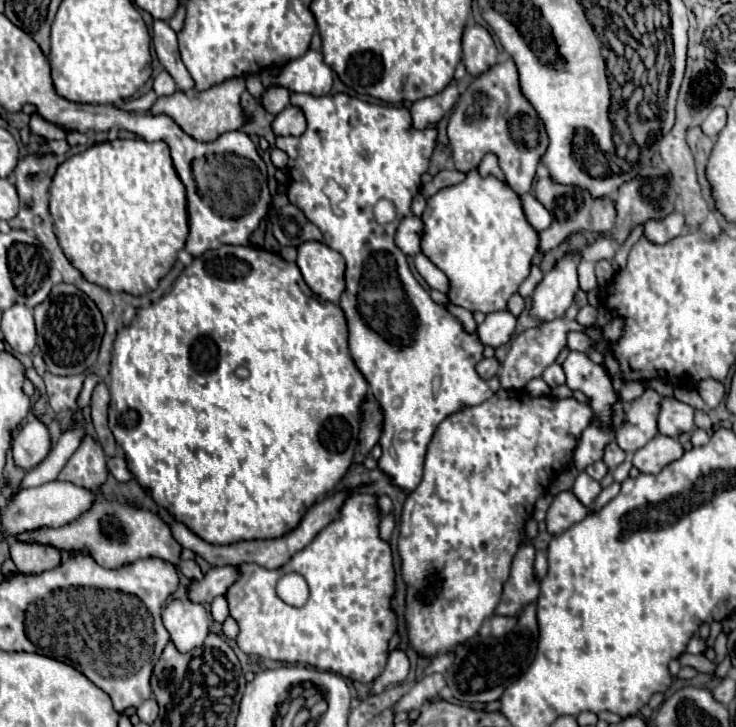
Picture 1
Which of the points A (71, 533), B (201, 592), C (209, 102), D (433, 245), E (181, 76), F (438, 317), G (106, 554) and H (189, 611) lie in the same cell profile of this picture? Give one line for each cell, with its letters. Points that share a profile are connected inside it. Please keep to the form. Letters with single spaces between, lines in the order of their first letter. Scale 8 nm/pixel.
A G
B
C
D
E
F
H

